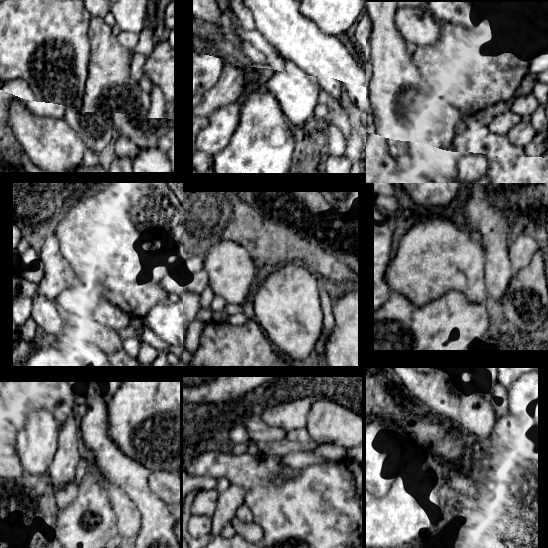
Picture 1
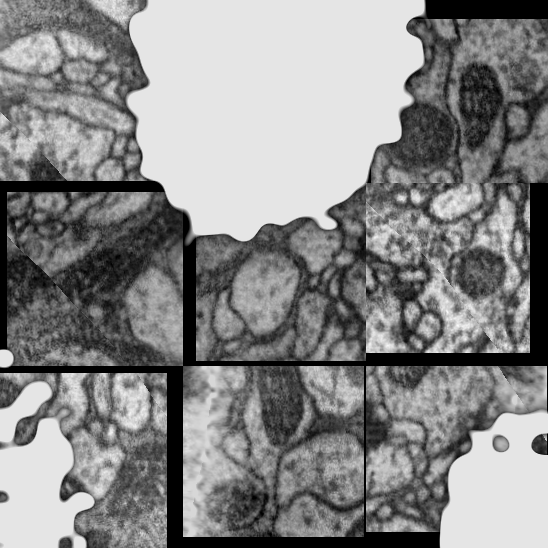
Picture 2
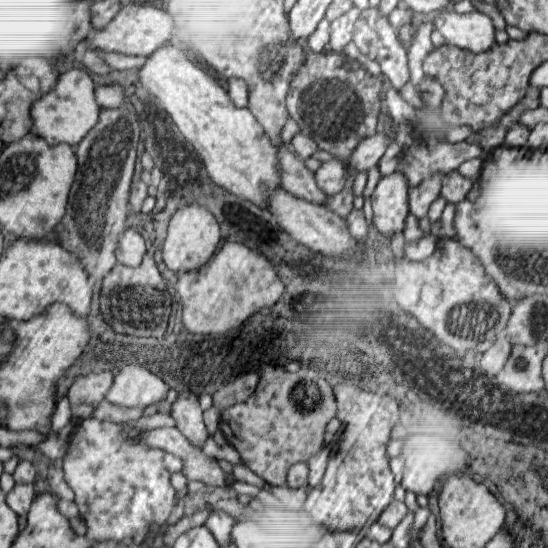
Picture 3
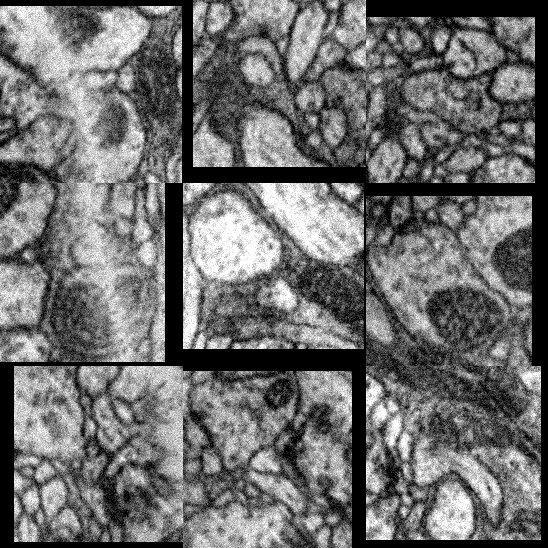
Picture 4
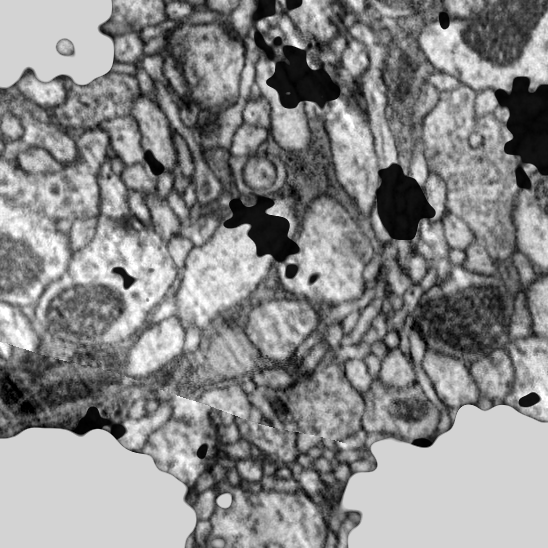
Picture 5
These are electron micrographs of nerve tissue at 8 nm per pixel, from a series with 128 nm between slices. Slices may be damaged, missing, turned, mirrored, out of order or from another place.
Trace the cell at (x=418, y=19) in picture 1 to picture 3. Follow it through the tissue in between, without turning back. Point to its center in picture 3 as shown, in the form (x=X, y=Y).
(x=475, y=32)

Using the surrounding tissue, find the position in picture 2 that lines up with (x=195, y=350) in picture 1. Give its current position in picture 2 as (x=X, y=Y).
(x=365, y=318)

